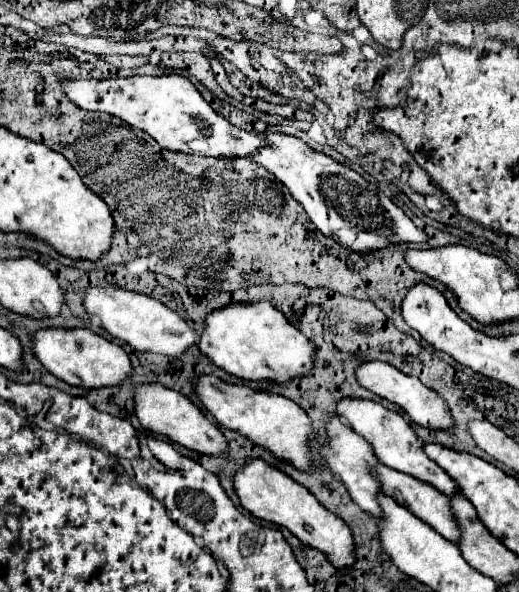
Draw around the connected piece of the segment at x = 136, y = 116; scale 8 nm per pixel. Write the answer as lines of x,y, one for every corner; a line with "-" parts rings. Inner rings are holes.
180,74
128,76
108,80
62,80
60,86
68,100
78,108
108,112
124,120
128,126
148,132
162,148
168,150
216,158
236,158
250,156
264,144
264,140
254,132
232,126
228,120
216,114
194,88
194,84

